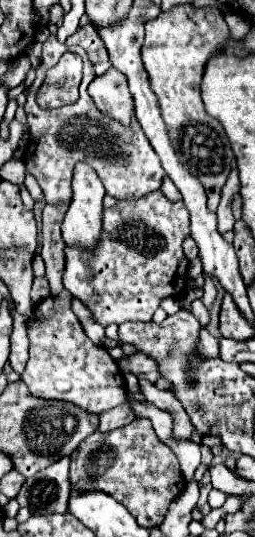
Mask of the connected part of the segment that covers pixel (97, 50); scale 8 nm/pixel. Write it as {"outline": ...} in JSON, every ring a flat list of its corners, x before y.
{"outline":[[91,23,79,27,77,33,71,35,71,37,65,41,65,45,69,45,69,47,71,47,71,45,81,45,81,47,87,51,91,63,99,63,99,61,107,61,107,59,109,59,101,37,97,35,97,29,95,29]]}

